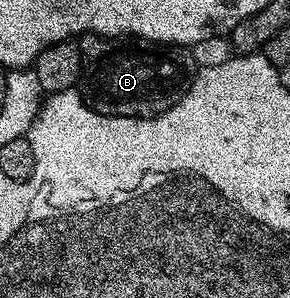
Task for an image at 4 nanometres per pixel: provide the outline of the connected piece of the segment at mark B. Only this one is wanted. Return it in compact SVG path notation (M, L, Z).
M84 33L78 38L83 64L82 88L91 108L110 117L157 117L169 111L187 94L196 66L191 66L191 57L186 48L178 45L160 45L142 39L122 37L101 37L97 33Z

